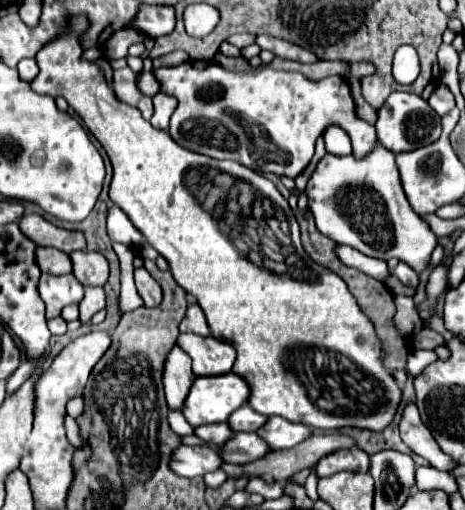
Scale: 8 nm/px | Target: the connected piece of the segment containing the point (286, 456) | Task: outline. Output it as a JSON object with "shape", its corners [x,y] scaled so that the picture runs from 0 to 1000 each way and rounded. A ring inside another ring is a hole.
{"shape":[[[669,855],[660,867],[647,867],[626,882],[583,882],[570,898],[527,914],[480,910],[480,922],[492,933],[514,933],[523,925],[535,925],[544,933],[570,933],[578,941],[613,945],[652,918],[677,918],[677,910],[695,894],[755,875],[763,875],[763,867],[746,855]]]}

